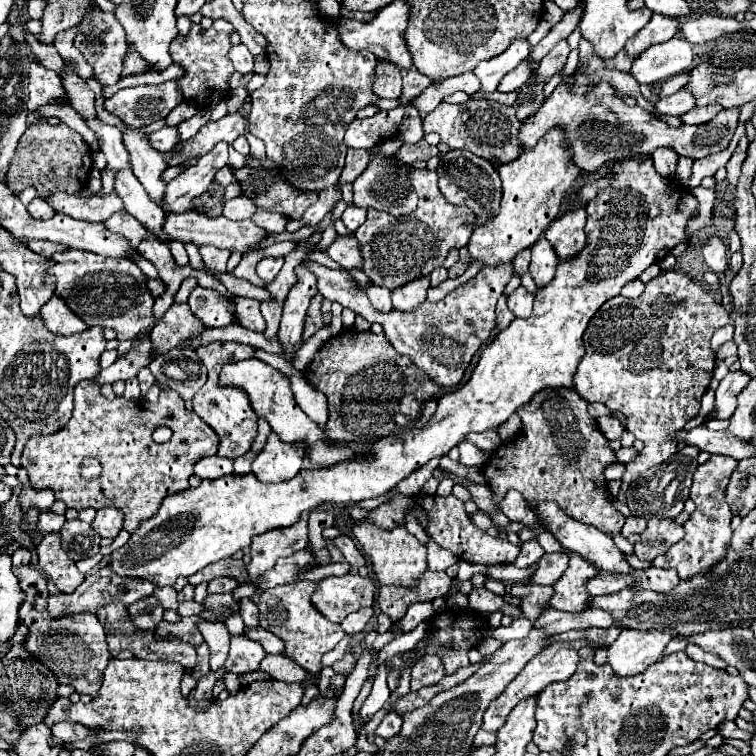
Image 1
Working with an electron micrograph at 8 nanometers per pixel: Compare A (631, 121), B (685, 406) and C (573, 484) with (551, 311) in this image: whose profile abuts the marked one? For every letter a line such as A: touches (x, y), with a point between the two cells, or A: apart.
A: touches (627, 159)
B: touches (583, 340)
C: touches (543, 391)

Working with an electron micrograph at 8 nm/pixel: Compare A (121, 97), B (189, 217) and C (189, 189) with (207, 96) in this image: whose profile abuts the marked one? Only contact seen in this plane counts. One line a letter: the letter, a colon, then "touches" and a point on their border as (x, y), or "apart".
A: touches (179, 89)
B: apart
C: apart

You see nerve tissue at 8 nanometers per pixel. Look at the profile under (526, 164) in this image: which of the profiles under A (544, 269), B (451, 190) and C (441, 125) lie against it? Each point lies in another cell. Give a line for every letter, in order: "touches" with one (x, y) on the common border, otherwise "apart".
A: touches (536, 241)
B: touches (499, 202)
C: touches (511, 160)

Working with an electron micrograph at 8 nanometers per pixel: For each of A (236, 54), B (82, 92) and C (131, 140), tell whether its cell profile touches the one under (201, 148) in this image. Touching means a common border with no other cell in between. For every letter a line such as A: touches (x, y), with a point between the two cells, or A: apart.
A: apart
B: apart
C: touches (164, 159)

